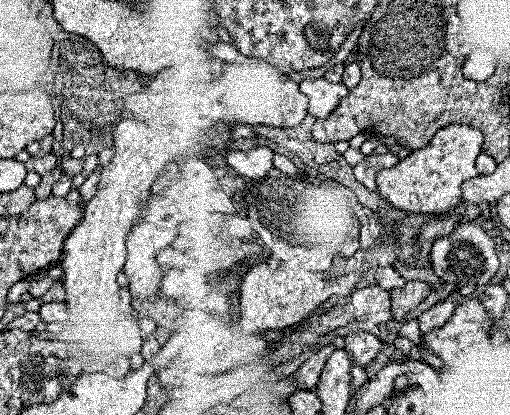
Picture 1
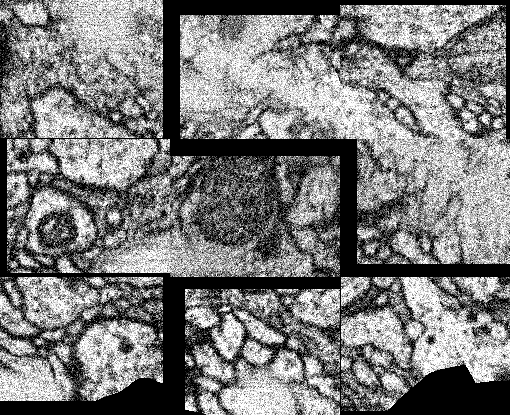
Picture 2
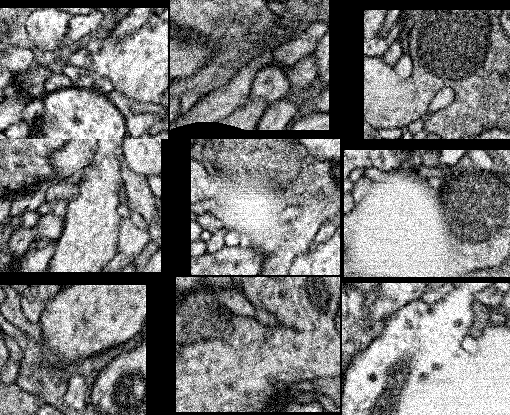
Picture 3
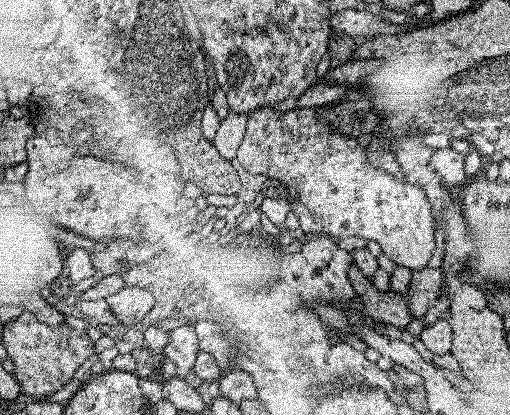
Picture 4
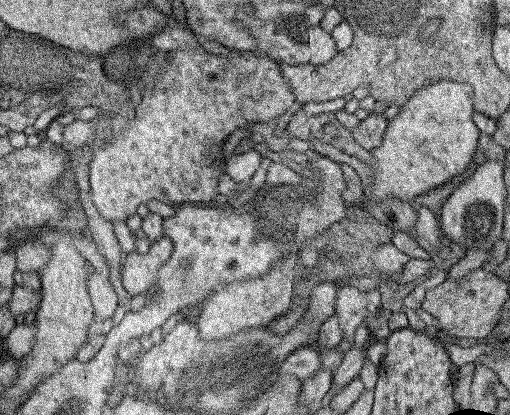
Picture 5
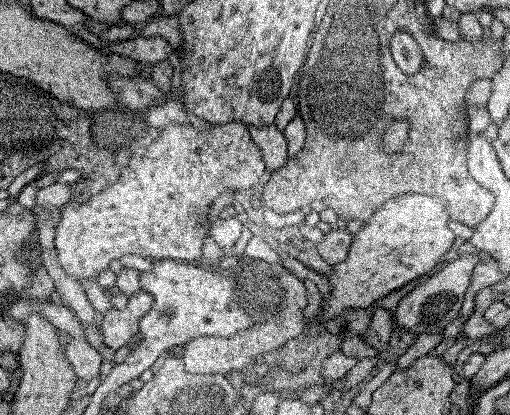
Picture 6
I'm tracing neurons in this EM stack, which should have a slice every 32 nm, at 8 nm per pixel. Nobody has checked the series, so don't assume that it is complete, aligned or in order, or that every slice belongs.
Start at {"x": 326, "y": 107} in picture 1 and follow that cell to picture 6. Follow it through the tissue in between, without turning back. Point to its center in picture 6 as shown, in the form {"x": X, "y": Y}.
{"x": 274, "y": 148}

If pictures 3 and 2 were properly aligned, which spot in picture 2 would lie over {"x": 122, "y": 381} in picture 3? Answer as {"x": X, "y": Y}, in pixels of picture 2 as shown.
{"x": 65, "y": 217}

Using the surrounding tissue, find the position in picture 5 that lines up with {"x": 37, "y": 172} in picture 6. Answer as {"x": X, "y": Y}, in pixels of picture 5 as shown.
{"x": 59, "y": 109}

